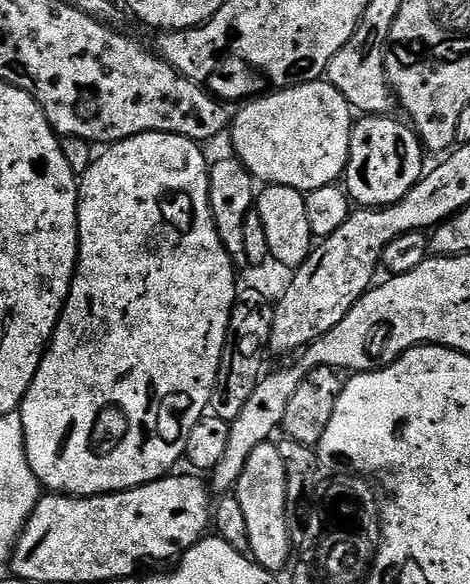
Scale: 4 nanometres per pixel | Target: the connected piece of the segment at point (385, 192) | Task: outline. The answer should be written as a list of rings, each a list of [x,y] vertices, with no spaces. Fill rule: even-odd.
[[[361,116],[354,121],[343,186],[358,207],[380,208],[395,204],[403,200],[423,176],[421,140],[402,122],[396,122],[393,116]]]

